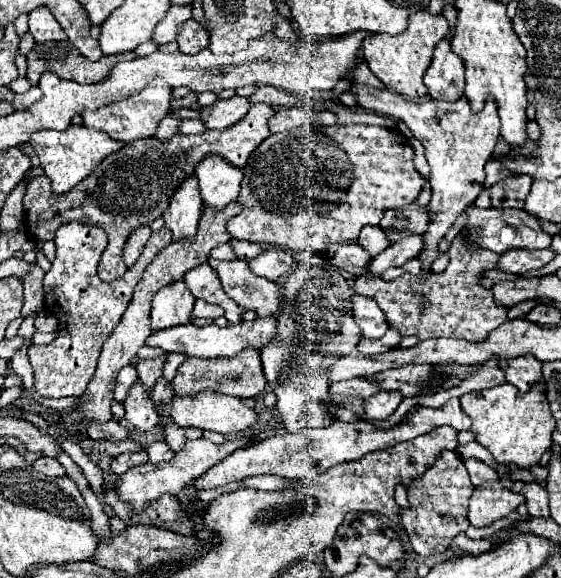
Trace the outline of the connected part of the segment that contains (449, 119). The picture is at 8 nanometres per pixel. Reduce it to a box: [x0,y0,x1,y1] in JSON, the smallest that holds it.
[350,85,500,277]

